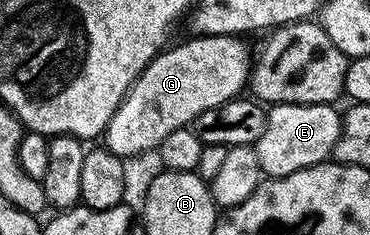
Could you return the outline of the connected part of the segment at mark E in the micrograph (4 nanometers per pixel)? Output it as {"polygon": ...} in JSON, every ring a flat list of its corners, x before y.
{"polygon":[[275,103,266,112,266,124,264,125,264,133,260,133,258,142,253,144,254,152,256,157,260,157,260,169,262,170,263,176,279,179,285,175,291,175,296,173,300,169,305,167,315,167,318,163,325,163,334,154,334,146,336,141,340,137,340,129,342,128,342,116,340,114,339,108,337,106,331,105,329,103]]}

